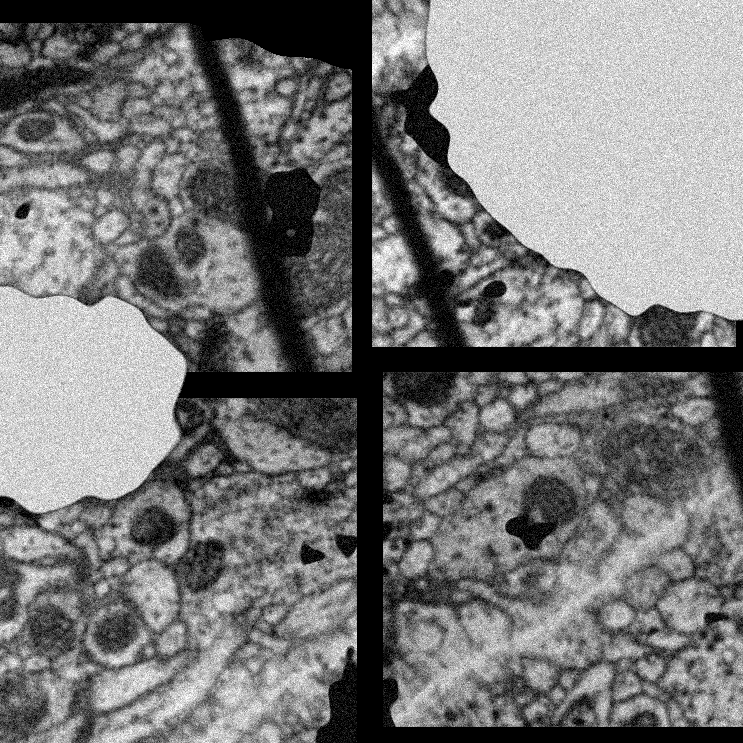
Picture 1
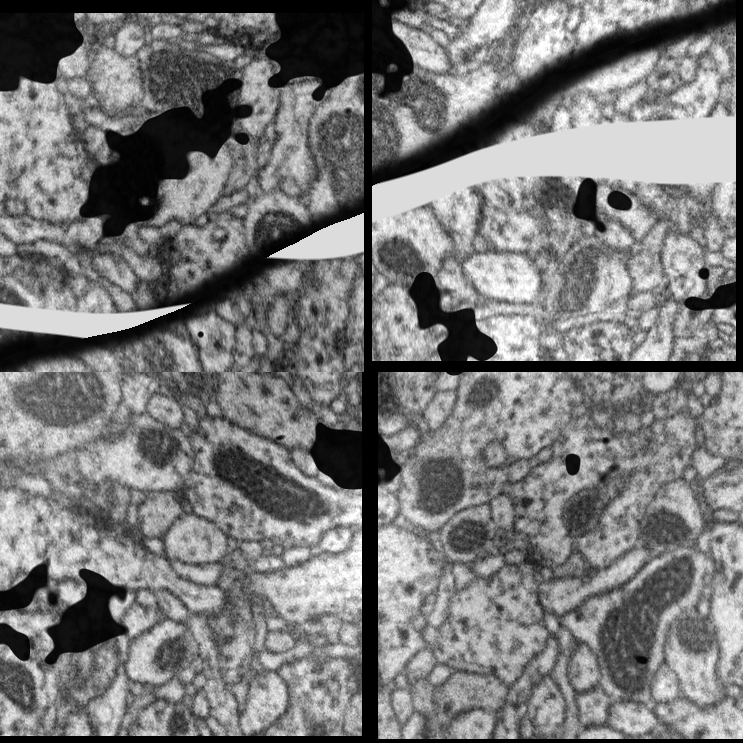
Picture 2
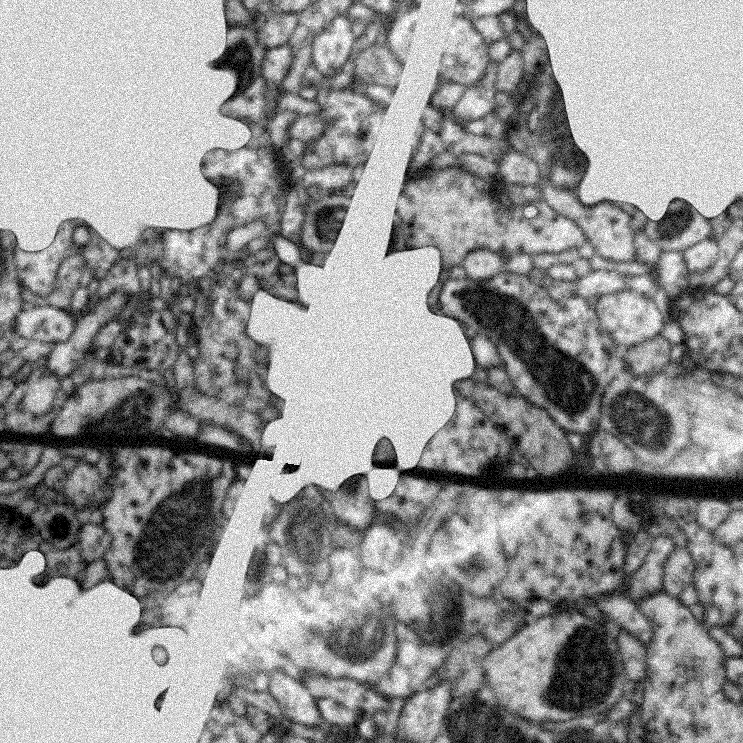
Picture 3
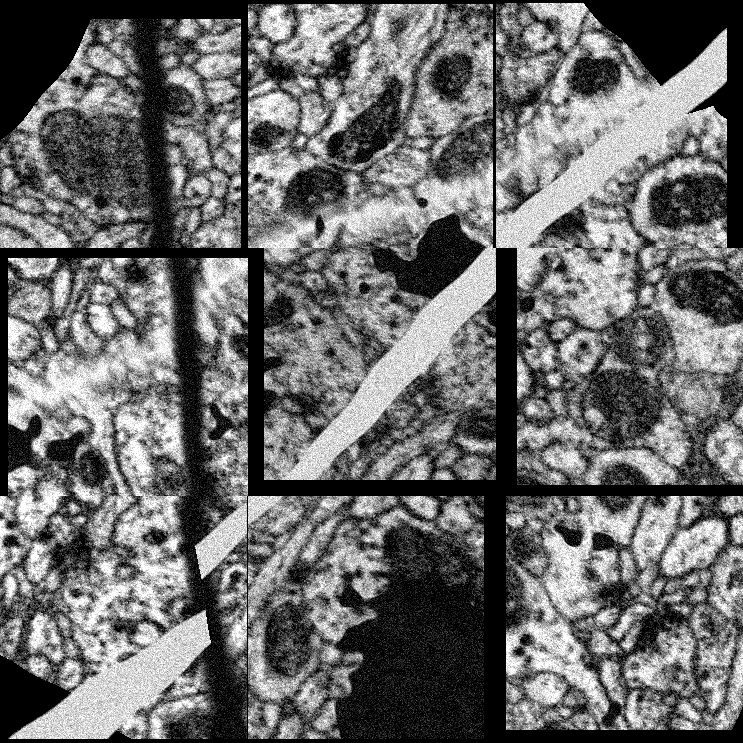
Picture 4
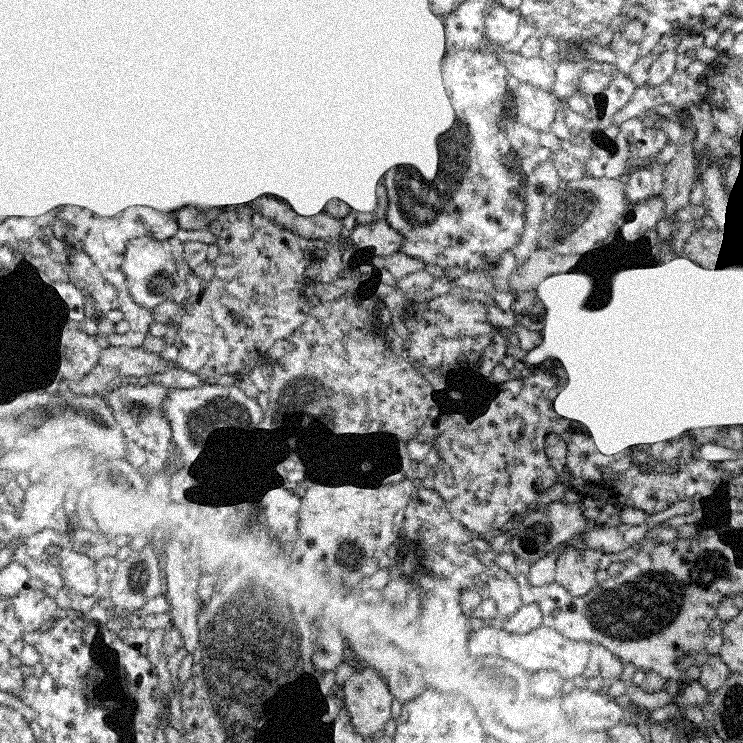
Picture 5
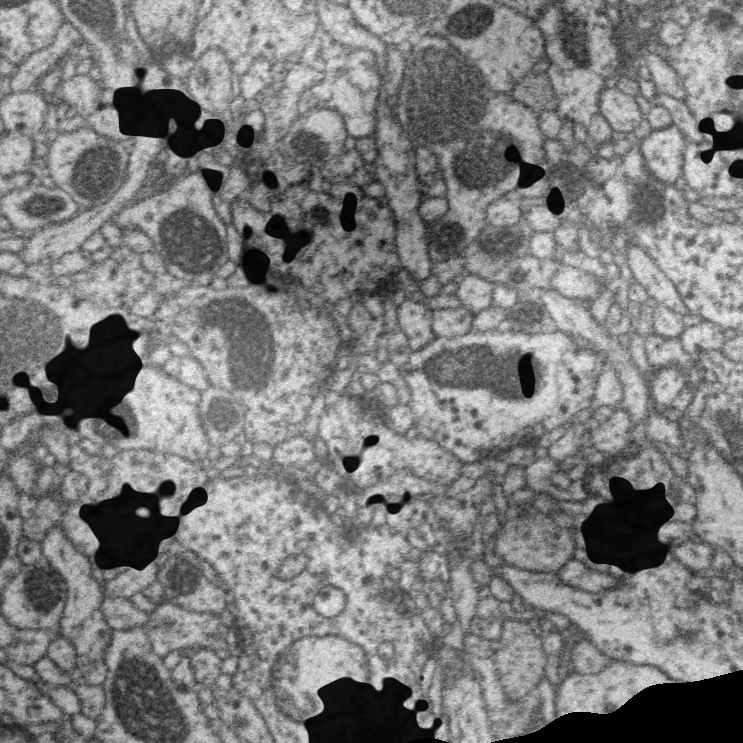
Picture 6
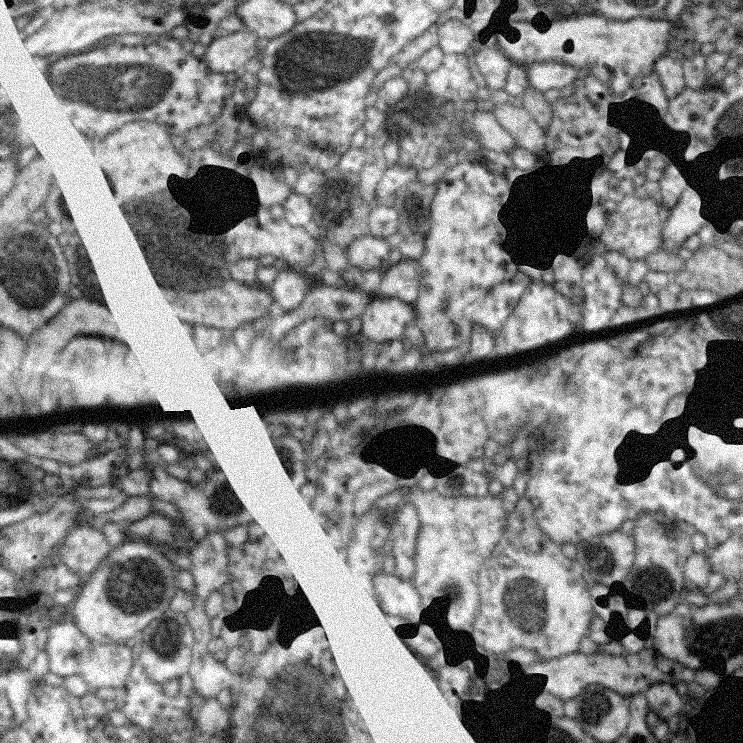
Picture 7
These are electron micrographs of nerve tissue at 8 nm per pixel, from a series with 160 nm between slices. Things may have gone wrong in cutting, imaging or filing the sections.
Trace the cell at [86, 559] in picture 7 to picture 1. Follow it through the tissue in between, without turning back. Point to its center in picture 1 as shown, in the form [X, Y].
[644, 590]

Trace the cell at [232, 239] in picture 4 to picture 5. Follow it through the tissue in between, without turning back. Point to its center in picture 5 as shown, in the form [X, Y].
[137, 407]

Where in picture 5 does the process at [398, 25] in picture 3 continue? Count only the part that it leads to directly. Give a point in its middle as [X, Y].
[368, 700]

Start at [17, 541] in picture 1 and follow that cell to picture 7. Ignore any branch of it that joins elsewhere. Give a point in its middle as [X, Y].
[270, 18]

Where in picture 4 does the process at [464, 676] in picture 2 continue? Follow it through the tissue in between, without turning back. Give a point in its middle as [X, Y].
[31, 303]

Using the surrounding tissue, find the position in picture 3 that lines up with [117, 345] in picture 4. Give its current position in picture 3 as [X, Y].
[340, 152]

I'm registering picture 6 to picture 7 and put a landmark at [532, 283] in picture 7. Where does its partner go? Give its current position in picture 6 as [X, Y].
[470, 448]

